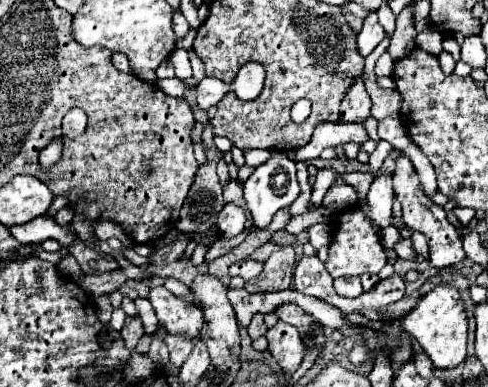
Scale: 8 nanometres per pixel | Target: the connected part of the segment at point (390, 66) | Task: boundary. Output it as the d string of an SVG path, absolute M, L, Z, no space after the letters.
M384 52L376 62L376 76L392 76L392 72L394 72L394 60L388 52Z

